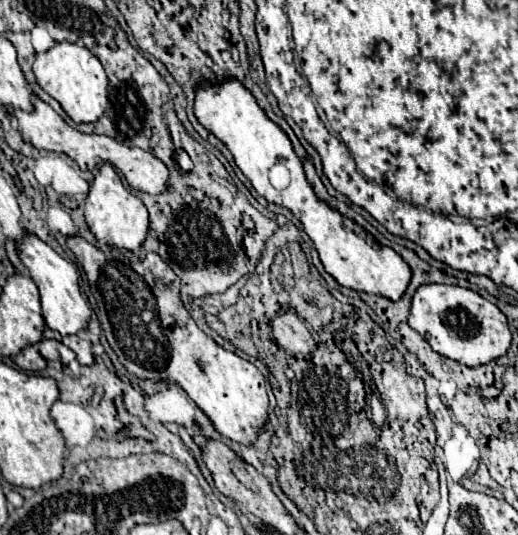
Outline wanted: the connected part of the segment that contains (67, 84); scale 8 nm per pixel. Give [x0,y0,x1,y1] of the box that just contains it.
[34,43,108,123]

